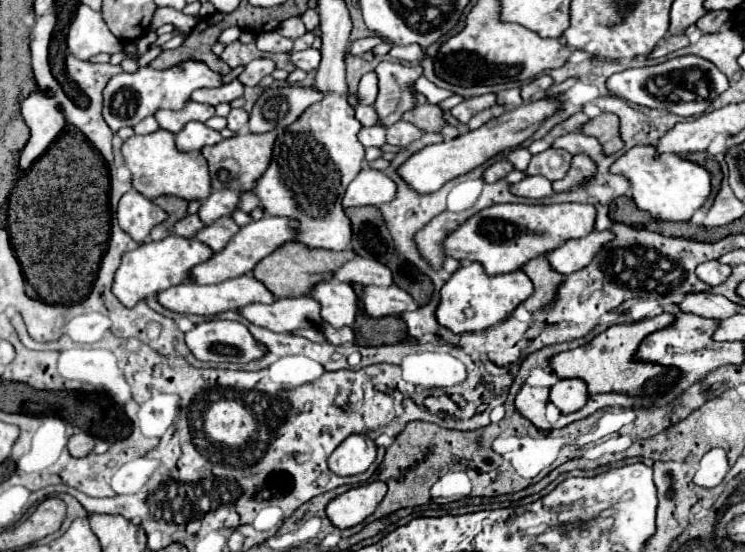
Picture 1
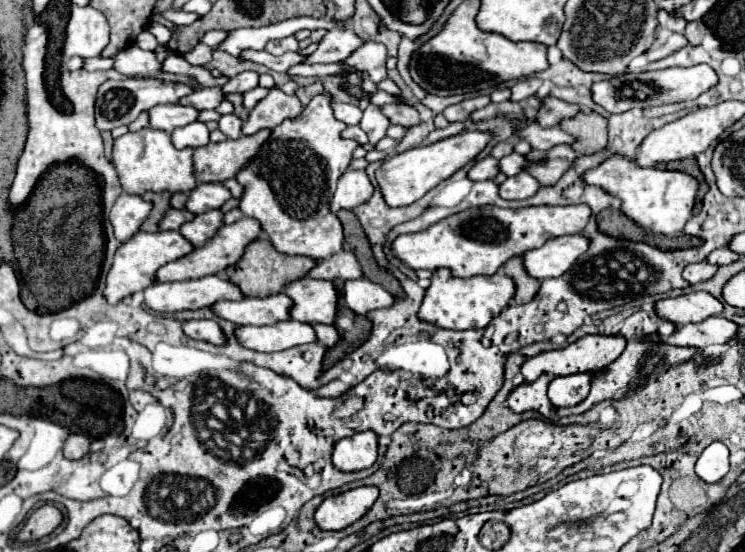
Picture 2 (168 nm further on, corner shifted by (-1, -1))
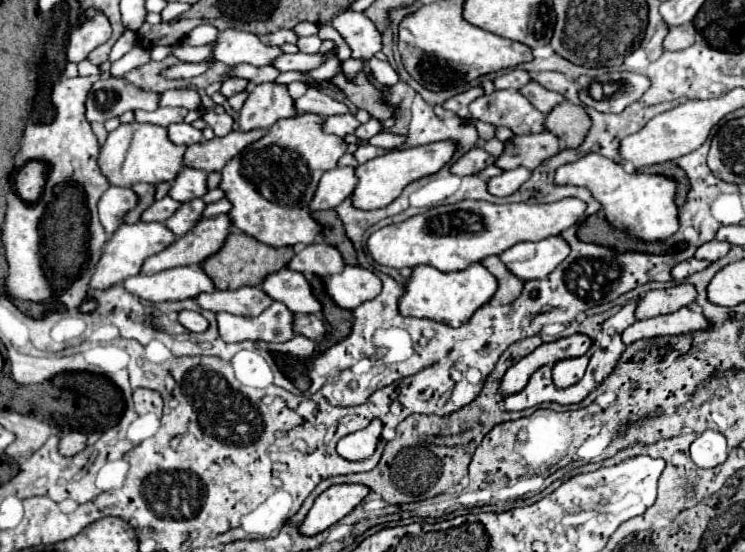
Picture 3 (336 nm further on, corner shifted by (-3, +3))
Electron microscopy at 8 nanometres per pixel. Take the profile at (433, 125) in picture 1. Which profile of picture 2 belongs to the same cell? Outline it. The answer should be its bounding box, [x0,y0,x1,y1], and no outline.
[380,104,420,128]

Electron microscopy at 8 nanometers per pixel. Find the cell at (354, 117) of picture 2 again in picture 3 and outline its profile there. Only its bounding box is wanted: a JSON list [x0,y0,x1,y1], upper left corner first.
[294,88,350,116]

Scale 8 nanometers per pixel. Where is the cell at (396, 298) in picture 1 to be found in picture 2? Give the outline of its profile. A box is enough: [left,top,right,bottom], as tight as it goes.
[342,278,394,314]

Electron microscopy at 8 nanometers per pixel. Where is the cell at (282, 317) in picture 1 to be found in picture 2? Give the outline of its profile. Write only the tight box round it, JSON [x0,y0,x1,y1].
[210,294,290,326]

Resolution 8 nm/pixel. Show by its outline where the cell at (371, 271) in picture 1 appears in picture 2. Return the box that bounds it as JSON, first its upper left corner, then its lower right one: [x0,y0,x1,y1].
[308,250,362,280]

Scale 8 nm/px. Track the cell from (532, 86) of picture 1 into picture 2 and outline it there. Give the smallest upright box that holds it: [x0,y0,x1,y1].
[510,78,542,102]

